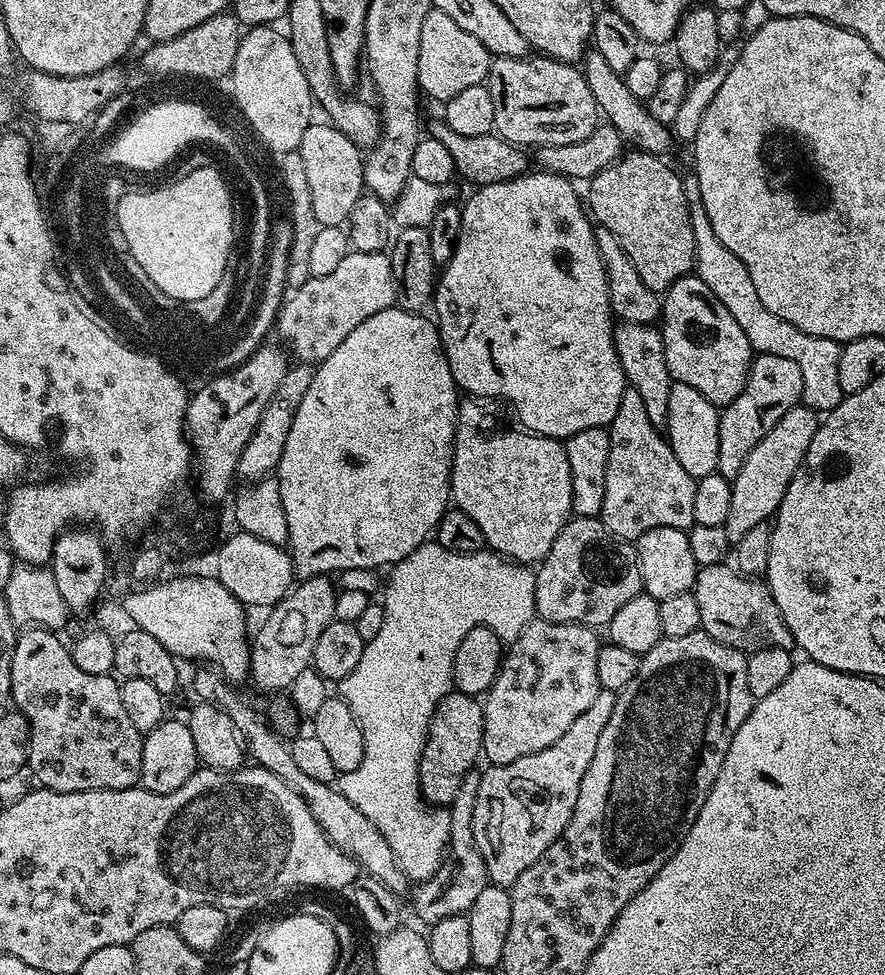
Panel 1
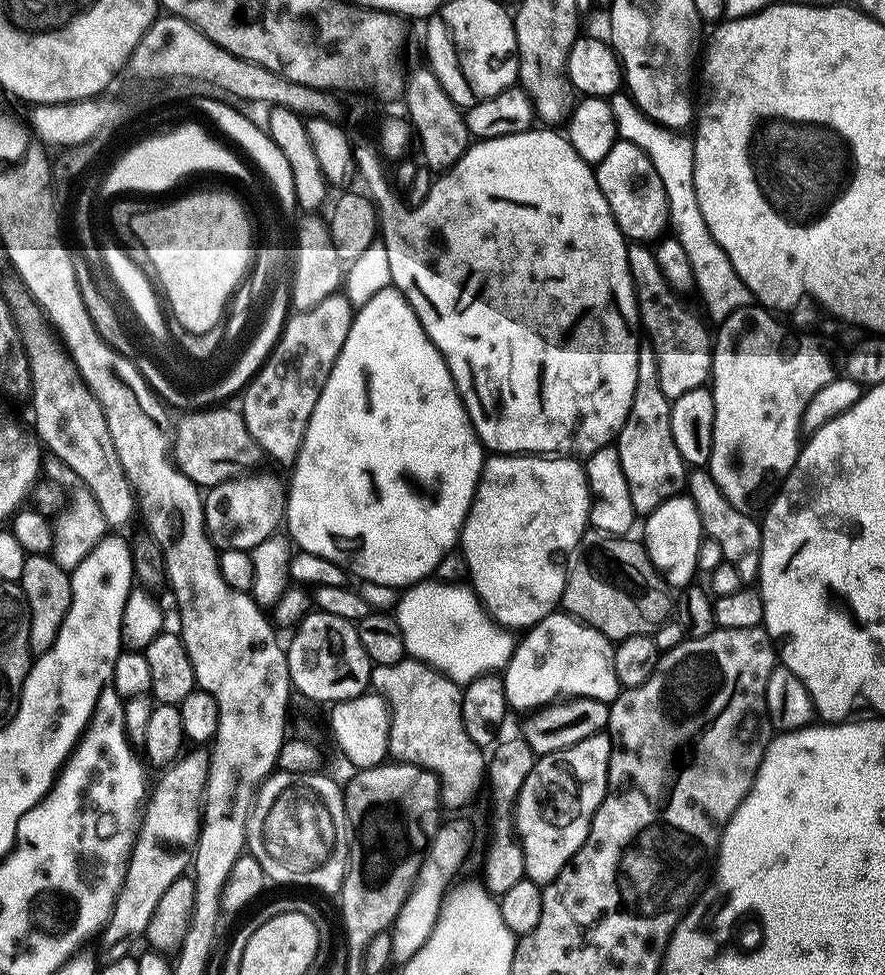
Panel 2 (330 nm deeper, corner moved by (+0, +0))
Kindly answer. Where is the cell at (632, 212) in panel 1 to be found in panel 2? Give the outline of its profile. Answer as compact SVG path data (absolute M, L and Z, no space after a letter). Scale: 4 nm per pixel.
M617 139L610 154L606 154L606 158L602 158L599 164L595 165L594 171L598 190L602 190L614 222L625 240L656 242L665 235L669 227L666 190L662 186L662 178L658 178L658 170L654 170L654 162L646 158L644 151L629 140Z

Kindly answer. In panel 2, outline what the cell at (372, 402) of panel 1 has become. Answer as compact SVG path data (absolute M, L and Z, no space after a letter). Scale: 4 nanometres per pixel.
M389 286L374 294L370 302L355 309L350 334L346 334L346 342L334 362L334 370L330 370L330 378L326 378L326 386L322 386L314 414L310 414L304 441L296 454L295 464L290 468L292 485L289 483L286 488L287 535L299 551L326 558L355 579L357 576L360 580L369 580L384 588L407 589L421 580L429 579L435 573L438 562L442 562L445 554L457 547L460 532L464 529L464 519L480 485L480 471L484 468L485 459L486 449L476 436L444 355L434 346L422 322L418 322L418 314L414 314L410 302L406 302L397 288Z

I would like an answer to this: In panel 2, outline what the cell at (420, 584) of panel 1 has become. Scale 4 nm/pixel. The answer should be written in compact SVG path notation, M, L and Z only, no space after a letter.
M429 578L411 585L401 596L394 615L402 630L404 651L411 659L437 668L461 686L479 676L499 673L510 662L517 637L489 616L471 587Z

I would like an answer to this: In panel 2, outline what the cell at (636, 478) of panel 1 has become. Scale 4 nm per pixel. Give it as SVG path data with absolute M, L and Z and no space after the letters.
M641 343L634 402L630 402L630 414L614 441L622 462L622 474L626 474L626 486L630 486L630 502L634 502L637 514L653 512L685 487L686 465L682 454L678 454L678 446L674 446L674 434L670 430L671 413L671 403L666 394L662 394L662 386L658 386L658 366L652 345Z

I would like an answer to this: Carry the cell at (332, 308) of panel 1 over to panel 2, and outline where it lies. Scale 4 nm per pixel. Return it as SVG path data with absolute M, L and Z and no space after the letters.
M337 294L322 298L322 302L318 302L318 306L310 310L293 311L288 316L284 329L281 330L280 340L242 392L242 413L246 429L265 457L270 456L285 466L295 464L296 454L300 451L306 426L310 422L310 414L314 414L314 406L322 394L322 386L326 386L326 378L330 378L330 370L334 370L334 362L346 342L346 334L350 334L353 315L354 307L351 302L344 294Z

